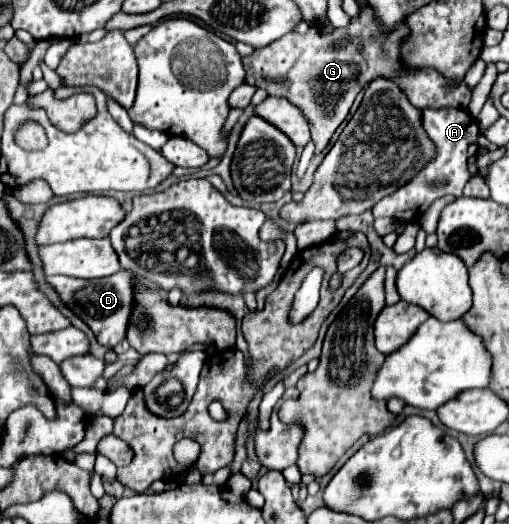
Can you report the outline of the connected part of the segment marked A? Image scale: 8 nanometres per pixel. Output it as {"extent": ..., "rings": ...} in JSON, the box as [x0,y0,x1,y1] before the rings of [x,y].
{"extent":[374,108,478,222],"rings":[[[424,108],[424,130],[428,136],[434,140],[438,148],[438,156],[406,186],[396,190],[394,194],[382,198],[374,208],[374,218],[394,218],[398,222],[418,222],[420,216],[428,210],[428,206],[442,196],[454,196],[460,198],[466,182],[470,176],[478,172],[476,168],[476,134],[478,134],[478,124],[476,120],[460,108],[440,108],[440,110],[430,110]]]}

